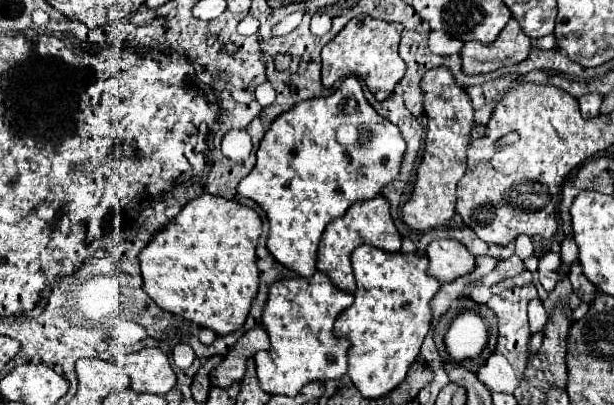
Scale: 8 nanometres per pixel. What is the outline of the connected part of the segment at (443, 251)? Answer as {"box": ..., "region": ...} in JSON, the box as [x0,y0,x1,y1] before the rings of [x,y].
{"box":[427,238,475,284],"region":[[[451,238],[433,240],[427,246],[427,258],[427,274],[437,278],[441,284],[449,284],[475,270],[475,256],[461,242]]]}

